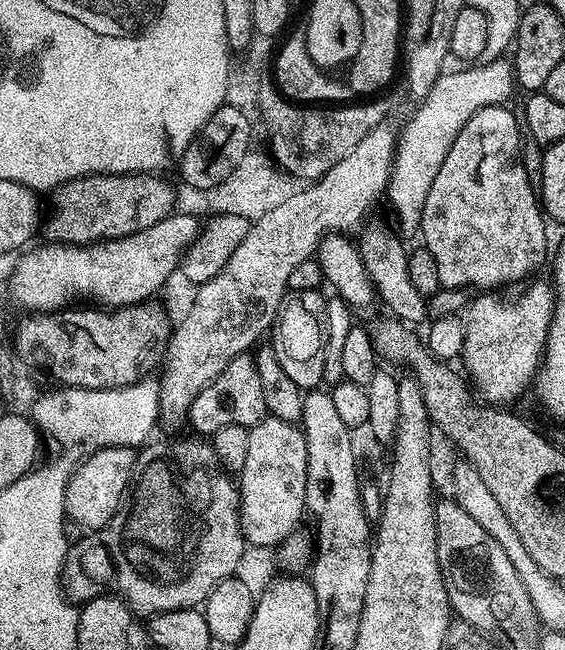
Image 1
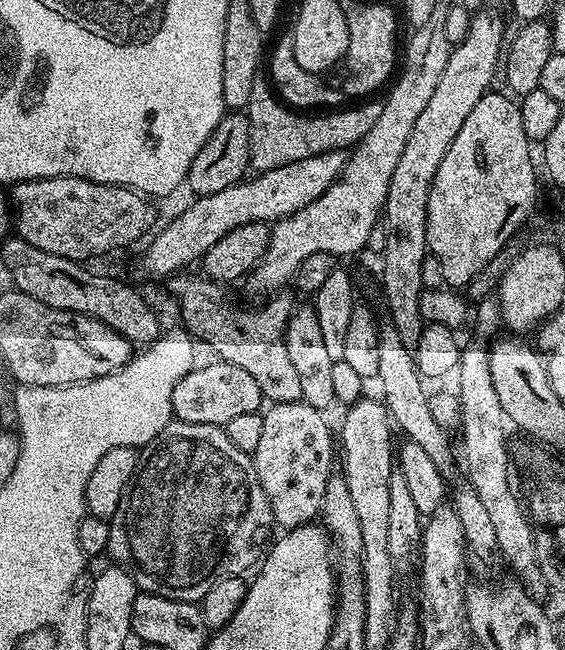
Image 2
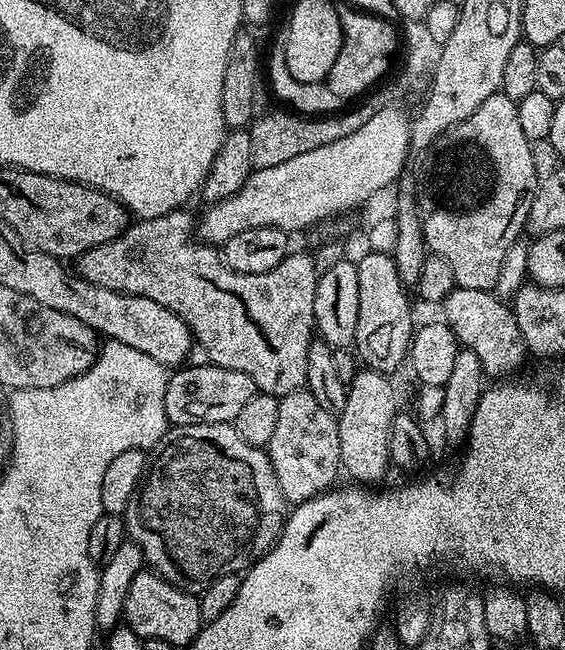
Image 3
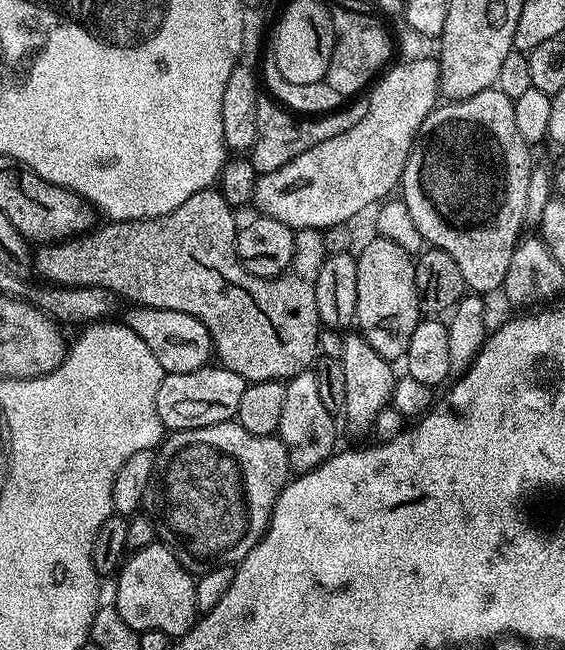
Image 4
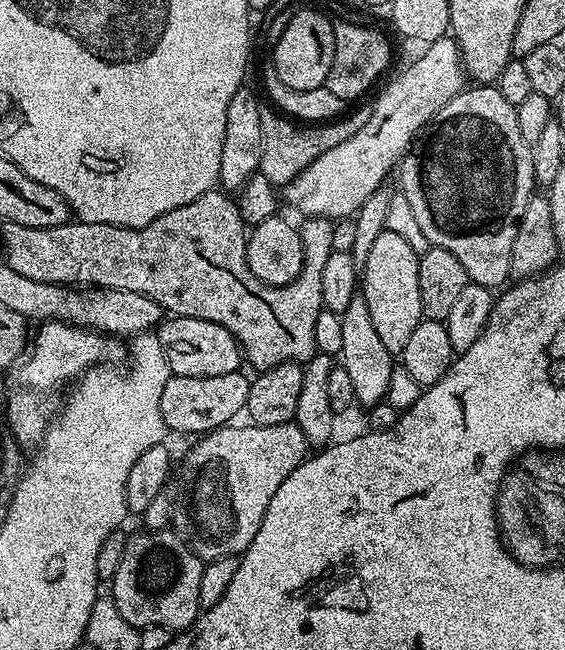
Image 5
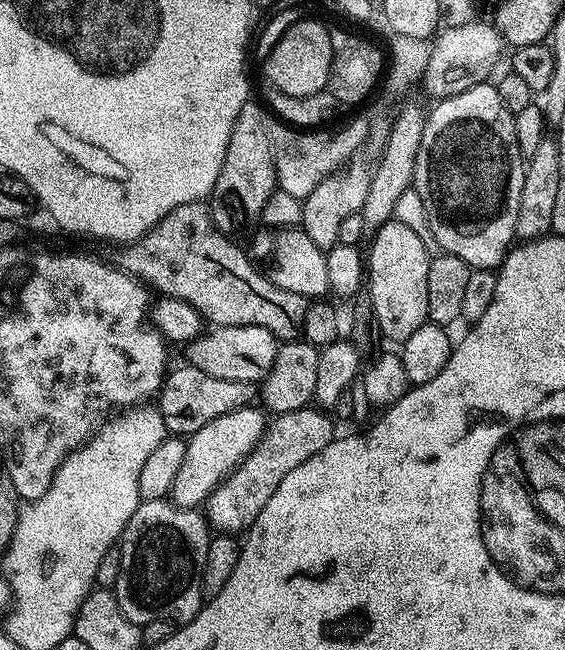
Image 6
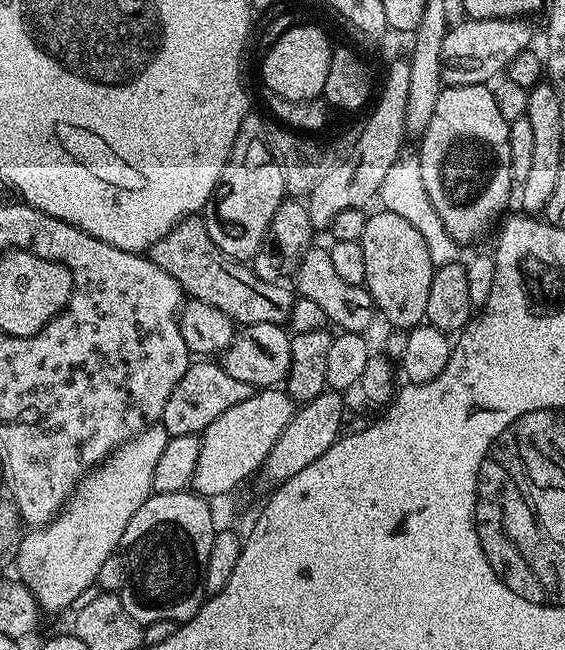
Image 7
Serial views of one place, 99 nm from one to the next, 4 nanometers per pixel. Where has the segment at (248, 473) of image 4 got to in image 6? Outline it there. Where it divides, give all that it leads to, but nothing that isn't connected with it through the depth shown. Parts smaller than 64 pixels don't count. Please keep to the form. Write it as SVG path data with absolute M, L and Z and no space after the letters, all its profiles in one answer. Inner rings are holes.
M312 406L281 412L273 420L276 421L273 424L271 421L265 427L262 438L252 452L208 495L206 519L217 533L247 533L258 514L262 514L262 506L266 506L274 490L278 490L282 478L286 478L290 470L302 466L306 458L314 458L314 454L318 454L318 450L322 450L334 438L333 417L327 411Z

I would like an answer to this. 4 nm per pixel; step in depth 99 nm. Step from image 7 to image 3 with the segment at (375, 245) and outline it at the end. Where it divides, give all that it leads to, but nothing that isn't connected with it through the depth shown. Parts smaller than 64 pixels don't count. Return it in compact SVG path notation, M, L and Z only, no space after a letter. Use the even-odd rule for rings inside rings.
M371 251L361 261L355 263L358 270L358 330L354 345L355 355L365 369L392 374L392 371L408 360L408 350L412 347L412 304L408 301L409 289L400 280L393 257L386 252Z

